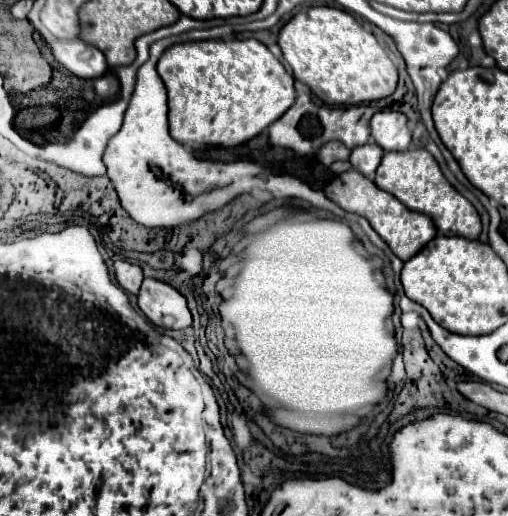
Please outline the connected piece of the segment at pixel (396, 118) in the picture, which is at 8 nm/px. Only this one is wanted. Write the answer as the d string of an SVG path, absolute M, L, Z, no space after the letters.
M378 112L370 120L370 134L382 150L406 150L410 144L410 130L402 112Z

